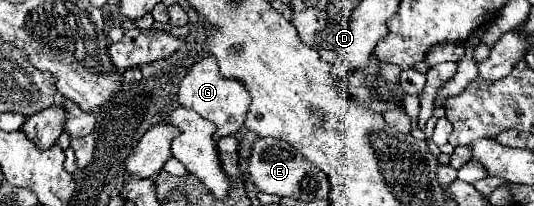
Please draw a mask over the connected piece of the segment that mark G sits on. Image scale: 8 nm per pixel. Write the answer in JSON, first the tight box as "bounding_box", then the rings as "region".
{"bounding_box":[178,53,248,139],"region":[[[208,53],[208,57],[200,59],[190,69],[190,73],[182,79],[180,91],[178,91],[178,103],[186,109],[194,109],[204,119],[212,121],[216,125],[214,139],[220,139],[224,135],[236,135],[240,131],[240,127],[244,125],[246,111],[248,111],[248,91],[242,81],[238,83],[236,79],[224,79],[218,71],[216,57],[212,53]]]}

